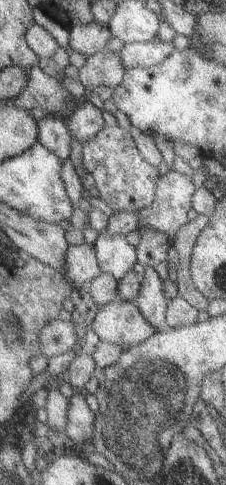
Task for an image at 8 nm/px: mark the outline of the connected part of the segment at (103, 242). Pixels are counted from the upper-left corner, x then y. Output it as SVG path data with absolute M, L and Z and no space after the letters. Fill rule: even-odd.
M99 234L93 247L100 272L111 274L114 280L120 280L136 262L135 247L124 236Z

